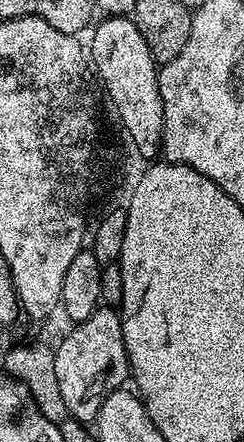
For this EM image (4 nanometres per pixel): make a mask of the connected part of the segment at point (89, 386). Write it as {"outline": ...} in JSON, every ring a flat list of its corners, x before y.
{"outline":[[100,305,85,321,74,324,72,331,54,348,58,388,70,418,90,424,109,393,128,382,129,368,123,336,123,321,116,308]]}

